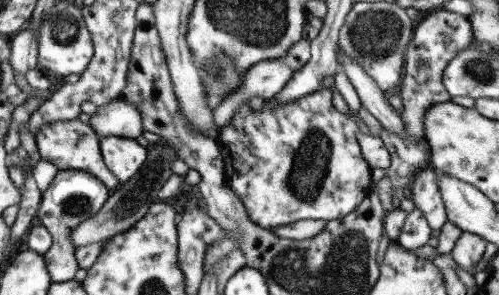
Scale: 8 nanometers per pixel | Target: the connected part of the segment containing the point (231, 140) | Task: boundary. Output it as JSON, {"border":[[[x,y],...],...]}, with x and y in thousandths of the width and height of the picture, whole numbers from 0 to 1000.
{"border":[[[657,295],[633,302],[621,319],[613,319],[581,349],[545,349],[541,339],[531,339],[529,353],[517,376],[505,373],[497,346],[481,346],[481,363],[469,376],[465,403],[439,437],[433,461],[439,508],[447,532],[447,573],[451,586],[453,624],[473,658],[473,668],[483,678],[491,702],[497,742],[513,759],[517,769],[529,776],[553,776],[555,769],[569,769],[577,759],[597,756],[609,746],[649,746],[661,749],[671,742],[685,742],[701,719],[707,719],[723,688],[725,675],[733,671],[743,647],[743,569],[723,529],[723,508],[713,475],[713,447],[717,447],[717,420],[701,383],[677,380],[665,356],[665,308]]]}

